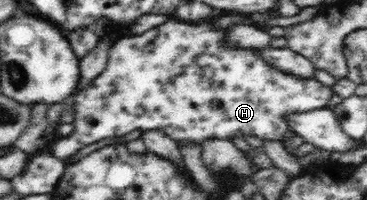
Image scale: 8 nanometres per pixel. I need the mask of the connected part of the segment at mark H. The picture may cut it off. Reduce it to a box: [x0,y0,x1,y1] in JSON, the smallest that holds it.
[51,16,333,161]

